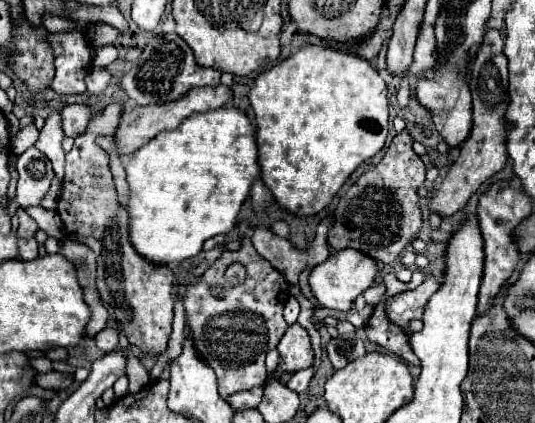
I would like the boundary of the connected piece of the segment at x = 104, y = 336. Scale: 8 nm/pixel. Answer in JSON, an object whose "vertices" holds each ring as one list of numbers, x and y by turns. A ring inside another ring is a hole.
{"vertices":[[104,328,100,334,96,334,96,338,94,338,94,342,96,342,96,346,100,348,100,350,104,350,104,352,112,352,112,350,116,350,118,348,118,330,116,328]]}

